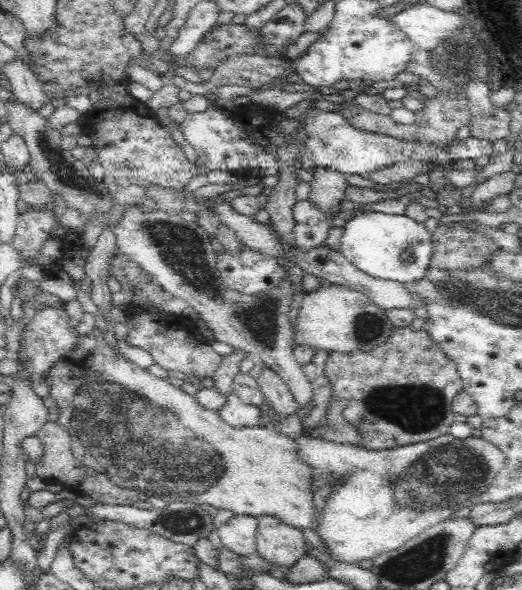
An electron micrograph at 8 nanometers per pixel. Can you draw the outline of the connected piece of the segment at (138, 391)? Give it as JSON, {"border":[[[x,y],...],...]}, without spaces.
{"border":[[[96,328],[89,334],[80,335],[75,347],[63,358],[59,358],[55,365],[51,366],[49,374],[45,376],[45,380],[51,384],[50,396],[56,400],[58,409],[57,423],[69,433],[72,440],[73,458],[82,466],[88,467],[95,474],[105,473],[113,481],[113,483],[121,486],[122,489],[134,489],[143,496],[150,494],[163,499],[166,503],[175,502],[191,502],[201,506],[207,504],[218,510],[225,509],[233,512],[235,515],[247,515],[251,517],[260,516],[276,516],[281,522],[289,524],[289,526],[297,529],[311,529],[315,531],[319,526],[321,511],[313,505],[313,496],[315,491],[312,490],[312,477],[317,473],[310,464],[304,462],[303,458],[298,456],[298,446],[295,440],[287,437],[287,435],[275,431],[269,427],[252,426],[235,428],[229,426],[220,416],[218,411],[209,410],[201,406],[195,395],[185,393],[183,389],[171,385],[161,377],[153,376],[146,369],[142,369],[139,365],[127,360],[119,351],[111,348],[107,344],[104,334]]]}

